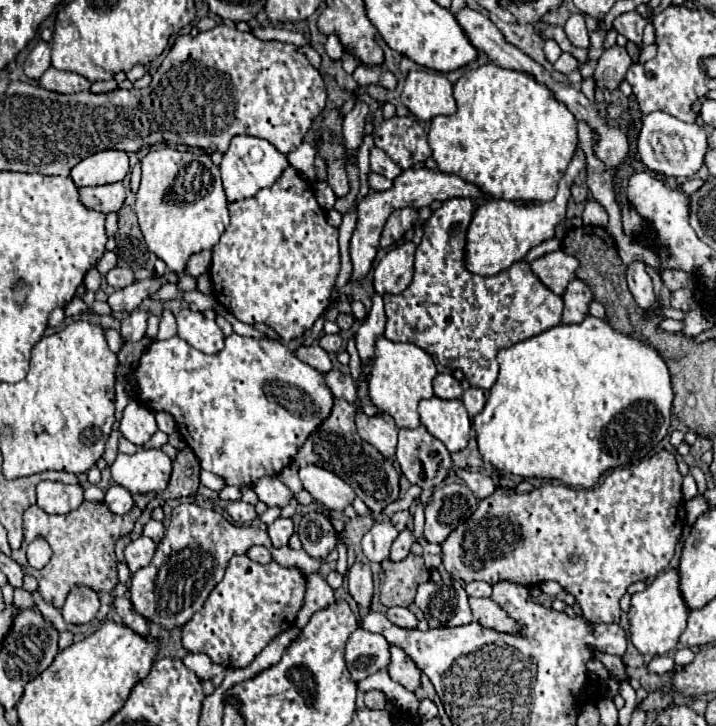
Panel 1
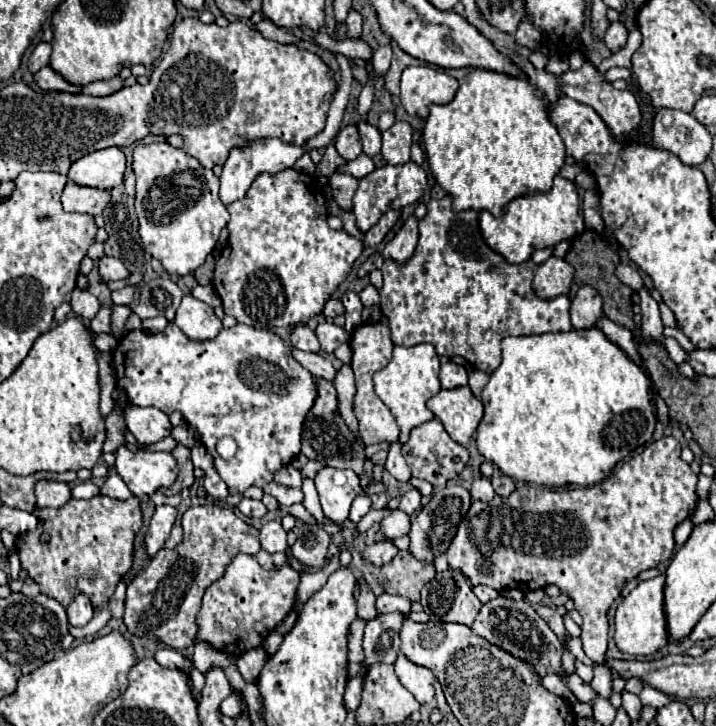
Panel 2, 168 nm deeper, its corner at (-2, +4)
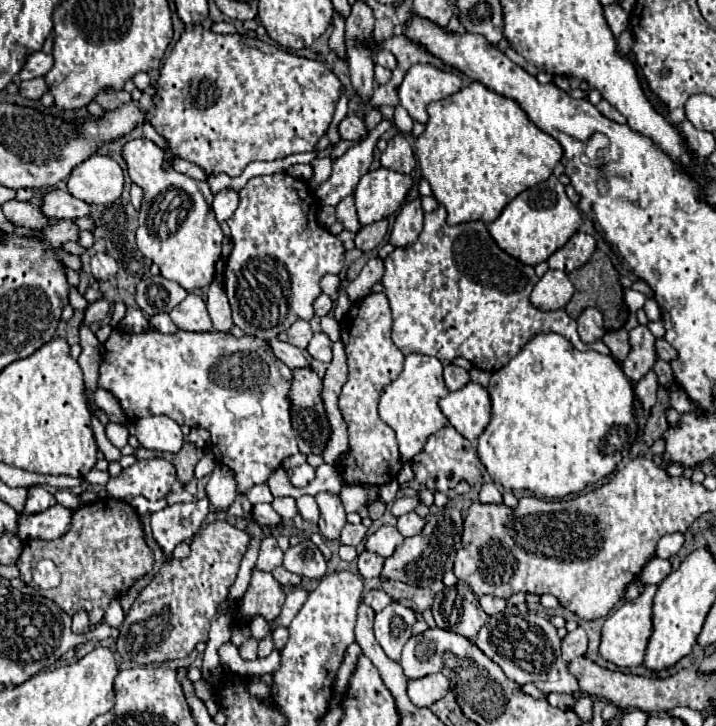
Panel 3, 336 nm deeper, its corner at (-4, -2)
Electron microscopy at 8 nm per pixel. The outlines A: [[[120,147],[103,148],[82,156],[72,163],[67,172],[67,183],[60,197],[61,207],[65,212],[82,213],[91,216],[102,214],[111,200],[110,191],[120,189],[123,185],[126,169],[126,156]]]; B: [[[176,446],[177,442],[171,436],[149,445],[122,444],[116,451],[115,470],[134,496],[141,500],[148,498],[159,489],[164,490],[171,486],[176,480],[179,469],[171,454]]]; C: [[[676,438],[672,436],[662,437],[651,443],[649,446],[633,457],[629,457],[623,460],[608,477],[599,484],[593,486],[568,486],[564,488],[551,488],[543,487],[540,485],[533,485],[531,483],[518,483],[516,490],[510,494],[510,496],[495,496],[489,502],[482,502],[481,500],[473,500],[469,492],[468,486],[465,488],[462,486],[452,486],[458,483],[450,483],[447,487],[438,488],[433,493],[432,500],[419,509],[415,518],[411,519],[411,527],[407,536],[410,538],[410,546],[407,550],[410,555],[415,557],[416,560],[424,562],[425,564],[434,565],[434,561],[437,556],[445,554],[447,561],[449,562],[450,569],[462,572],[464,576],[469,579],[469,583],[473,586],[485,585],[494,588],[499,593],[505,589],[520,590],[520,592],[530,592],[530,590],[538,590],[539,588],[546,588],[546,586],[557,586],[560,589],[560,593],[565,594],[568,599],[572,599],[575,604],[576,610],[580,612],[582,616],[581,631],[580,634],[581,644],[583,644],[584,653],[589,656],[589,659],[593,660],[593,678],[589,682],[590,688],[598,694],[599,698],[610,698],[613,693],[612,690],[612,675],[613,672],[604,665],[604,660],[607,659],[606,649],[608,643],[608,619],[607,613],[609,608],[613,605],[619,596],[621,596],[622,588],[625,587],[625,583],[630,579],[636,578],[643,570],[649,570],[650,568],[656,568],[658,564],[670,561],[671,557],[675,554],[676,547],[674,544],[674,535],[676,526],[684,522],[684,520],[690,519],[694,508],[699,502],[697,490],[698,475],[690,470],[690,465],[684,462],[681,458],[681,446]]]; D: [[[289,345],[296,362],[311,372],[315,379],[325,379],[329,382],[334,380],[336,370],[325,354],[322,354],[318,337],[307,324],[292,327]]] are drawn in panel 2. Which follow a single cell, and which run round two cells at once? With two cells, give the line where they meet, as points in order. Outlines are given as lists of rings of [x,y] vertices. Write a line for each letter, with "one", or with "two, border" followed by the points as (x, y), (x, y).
A: two, border (67, 181), (71, 180), (80, 185), (107, 189), (109, 191)
B: two, border (124, 445), (132, 451), (163, 450), (170, 452)
C: two, border (473, 500), (459, 522), (445, 553)
D: two, border (291, 347), (297, 347), (303, 351), (321, 353)

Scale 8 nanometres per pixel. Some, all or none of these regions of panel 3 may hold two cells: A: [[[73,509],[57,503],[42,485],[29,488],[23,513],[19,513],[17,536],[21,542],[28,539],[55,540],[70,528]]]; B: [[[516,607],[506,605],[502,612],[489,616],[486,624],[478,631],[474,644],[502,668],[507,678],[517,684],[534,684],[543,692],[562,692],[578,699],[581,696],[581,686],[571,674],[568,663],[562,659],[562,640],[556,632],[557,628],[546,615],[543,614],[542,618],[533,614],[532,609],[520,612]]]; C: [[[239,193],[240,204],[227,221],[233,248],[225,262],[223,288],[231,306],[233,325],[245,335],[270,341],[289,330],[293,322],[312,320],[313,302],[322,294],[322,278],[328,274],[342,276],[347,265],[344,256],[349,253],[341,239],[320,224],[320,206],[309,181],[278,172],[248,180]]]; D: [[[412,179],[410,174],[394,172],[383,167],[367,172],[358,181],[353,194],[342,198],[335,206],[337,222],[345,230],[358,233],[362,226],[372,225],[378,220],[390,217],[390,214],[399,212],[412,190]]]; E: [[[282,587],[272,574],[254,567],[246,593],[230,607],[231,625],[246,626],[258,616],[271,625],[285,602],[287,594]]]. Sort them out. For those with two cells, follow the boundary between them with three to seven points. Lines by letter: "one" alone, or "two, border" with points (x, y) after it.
A: two, border (57, 503), (35, 513), (22, 513)
B: one
C: one
D: two, border (353, 194), (357, 219), (362, 225)
E: one

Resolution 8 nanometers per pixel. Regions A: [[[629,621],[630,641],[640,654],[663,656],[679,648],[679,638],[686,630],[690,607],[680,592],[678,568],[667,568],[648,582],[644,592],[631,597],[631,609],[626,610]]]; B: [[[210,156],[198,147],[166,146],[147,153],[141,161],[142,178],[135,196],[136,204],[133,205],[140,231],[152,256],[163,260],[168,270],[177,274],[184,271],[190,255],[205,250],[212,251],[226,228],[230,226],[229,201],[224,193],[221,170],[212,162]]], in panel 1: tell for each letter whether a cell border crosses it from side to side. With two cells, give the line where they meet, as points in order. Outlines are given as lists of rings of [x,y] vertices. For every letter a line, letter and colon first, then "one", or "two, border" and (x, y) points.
A: one
B: one

